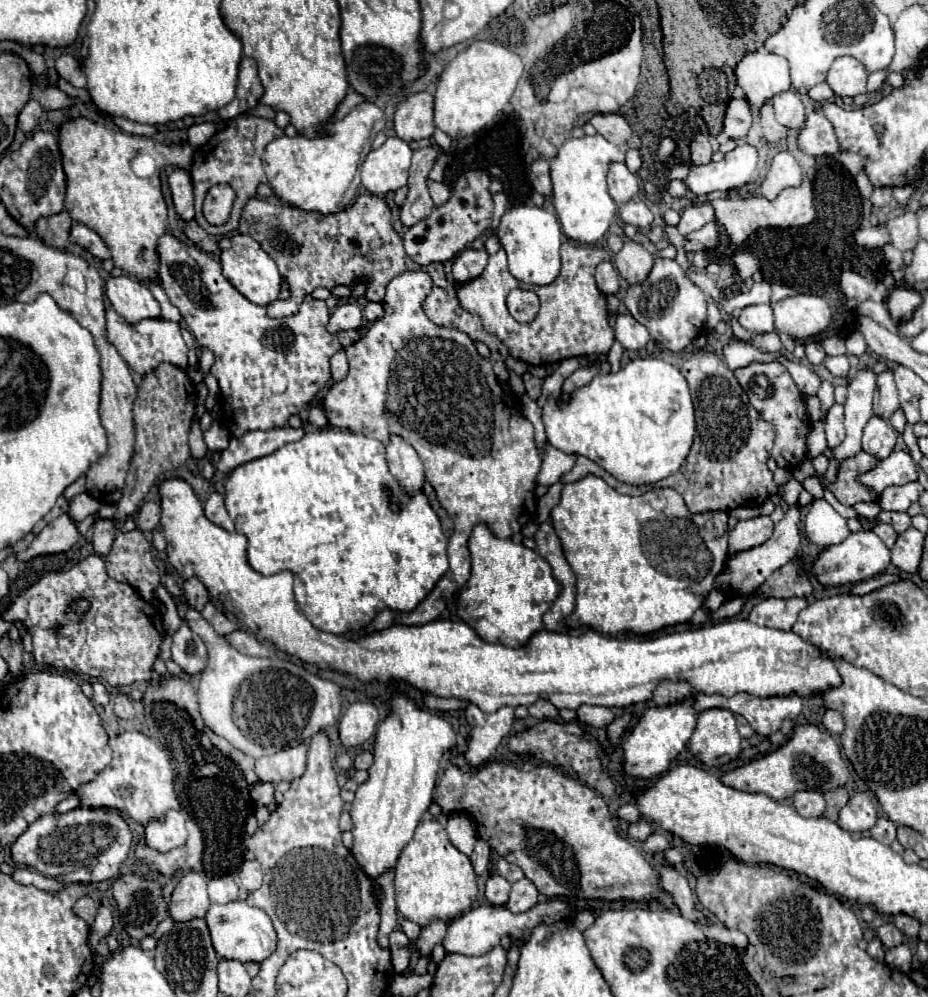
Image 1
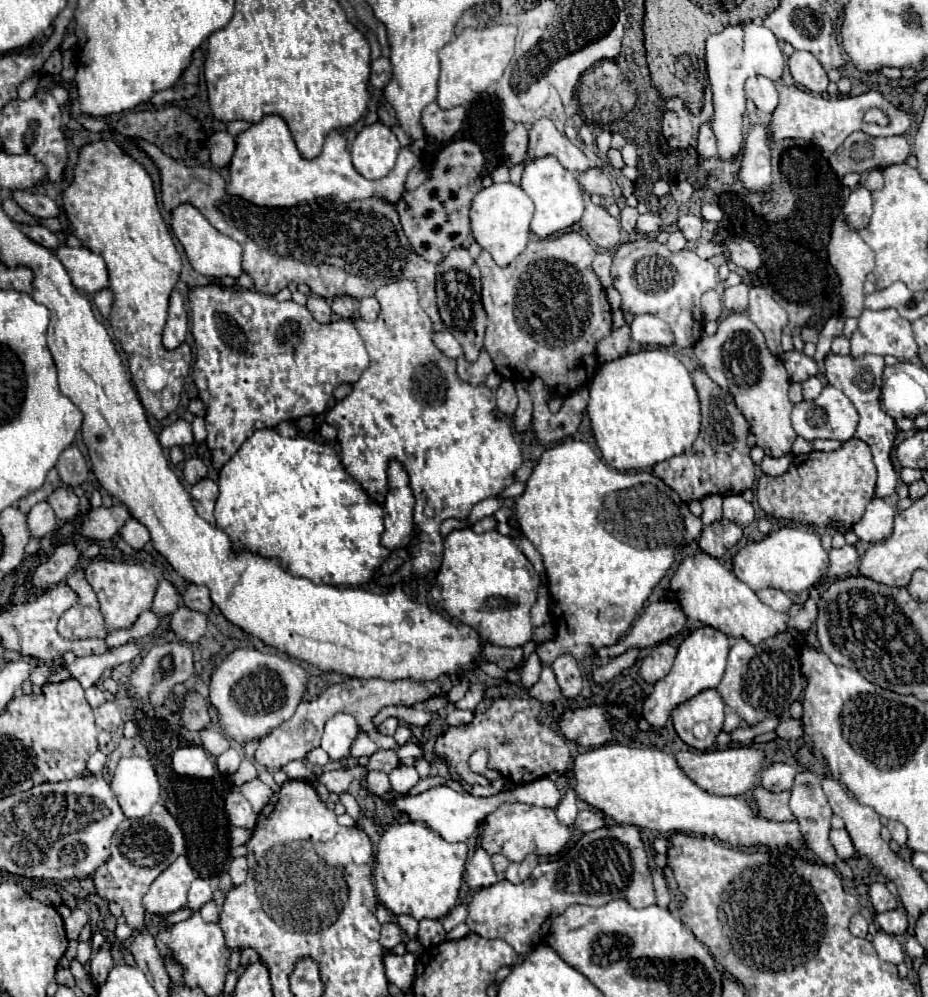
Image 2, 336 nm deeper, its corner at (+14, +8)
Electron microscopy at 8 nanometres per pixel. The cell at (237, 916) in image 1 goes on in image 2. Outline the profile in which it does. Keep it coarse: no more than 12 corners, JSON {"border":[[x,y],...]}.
{"border":[[213,900],[199,912],[205,922],[219,922],[219,906]]}

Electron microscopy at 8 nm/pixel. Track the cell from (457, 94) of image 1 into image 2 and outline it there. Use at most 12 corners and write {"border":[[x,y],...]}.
{"border":[[515,26],[467,28],[441,52],[439,108],[473,102],[513,56]]}

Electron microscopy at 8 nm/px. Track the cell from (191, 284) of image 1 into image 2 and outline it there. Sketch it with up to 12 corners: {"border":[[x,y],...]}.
{"border":[[189,290],[215,470],[369,366],[353,322]]}

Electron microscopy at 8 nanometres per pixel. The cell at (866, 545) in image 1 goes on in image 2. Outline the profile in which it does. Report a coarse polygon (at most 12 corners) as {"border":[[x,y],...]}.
{"border":[[779,528],[733,558],[733,574],[761,588],[809,590],[829,550],[813,530]]}

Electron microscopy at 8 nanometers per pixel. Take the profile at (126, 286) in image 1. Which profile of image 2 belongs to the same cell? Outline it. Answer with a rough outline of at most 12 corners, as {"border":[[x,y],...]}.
{"border":[[87,248],[55,254],[77,290],[93,296],[109,286],[107,266]]}

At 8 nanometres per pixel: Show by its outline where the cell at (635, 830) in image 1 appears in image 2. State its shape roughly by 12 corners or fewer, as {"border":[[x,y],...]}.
{"border":[[581,810],[575,826],[583,832],[593,832],[607,826],[597,810]]}

